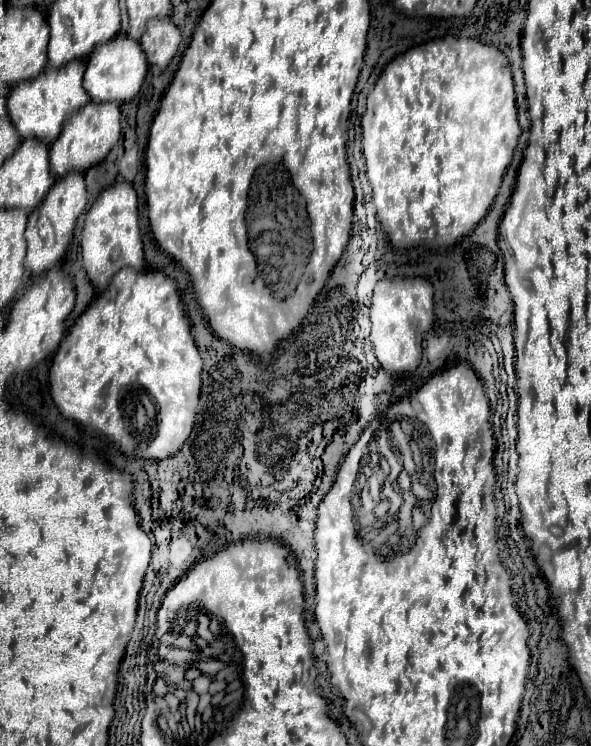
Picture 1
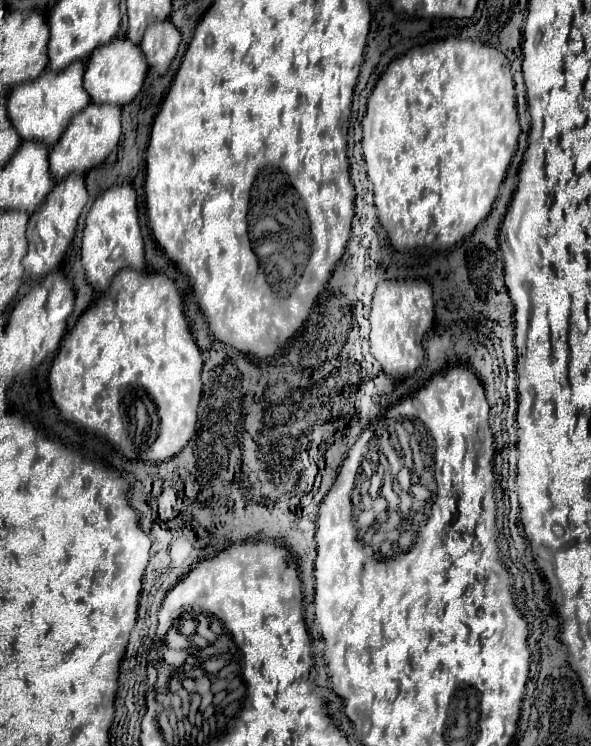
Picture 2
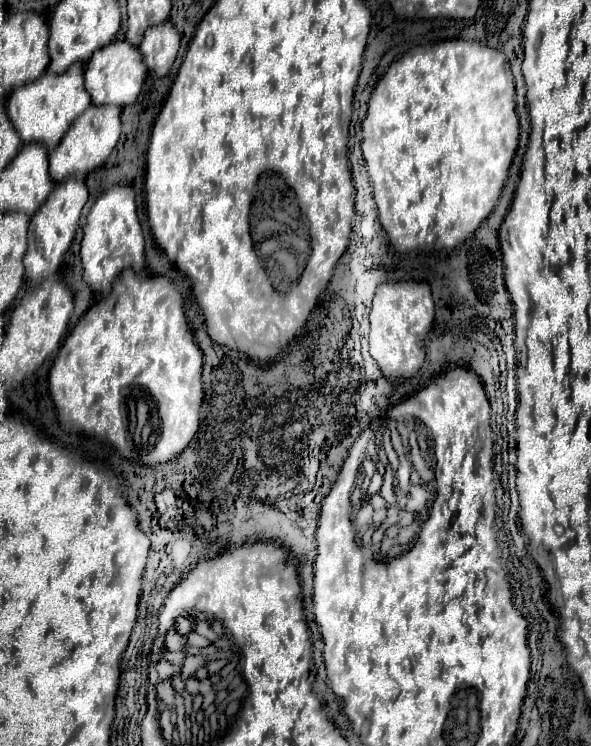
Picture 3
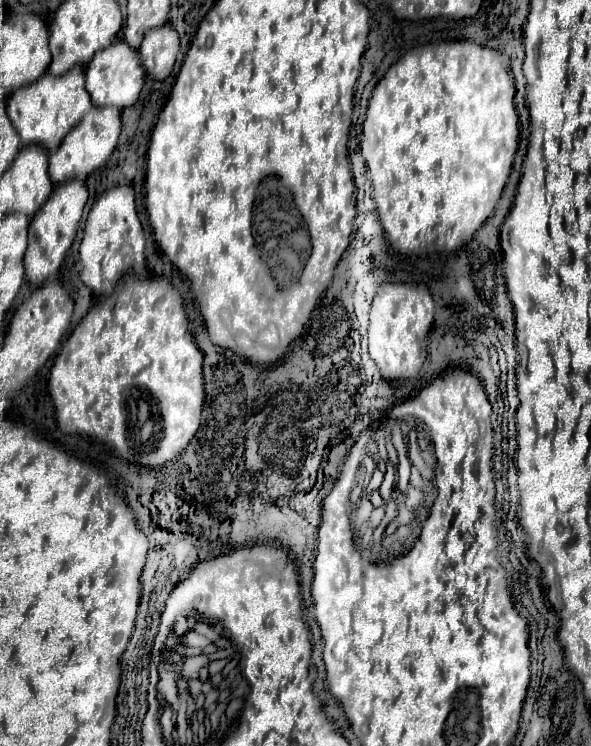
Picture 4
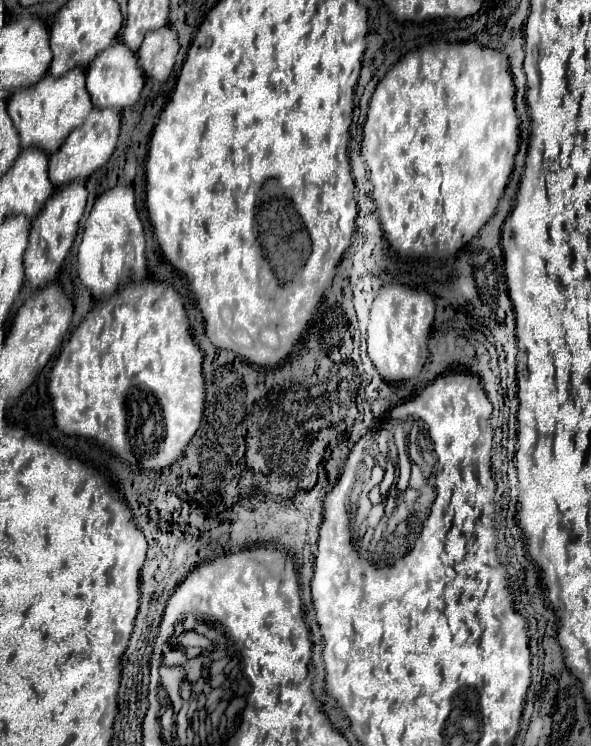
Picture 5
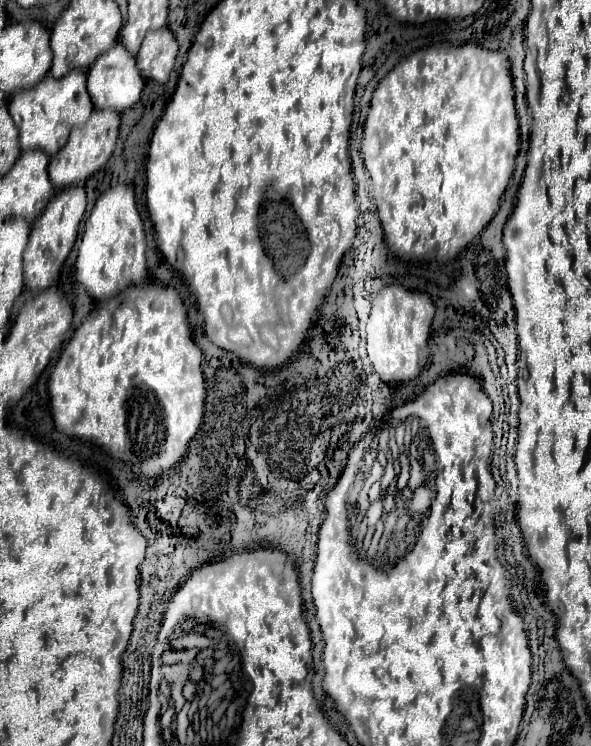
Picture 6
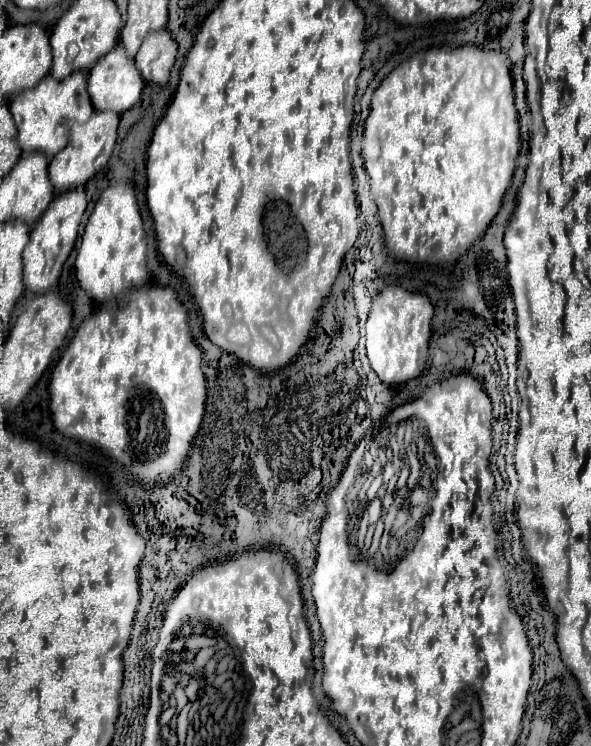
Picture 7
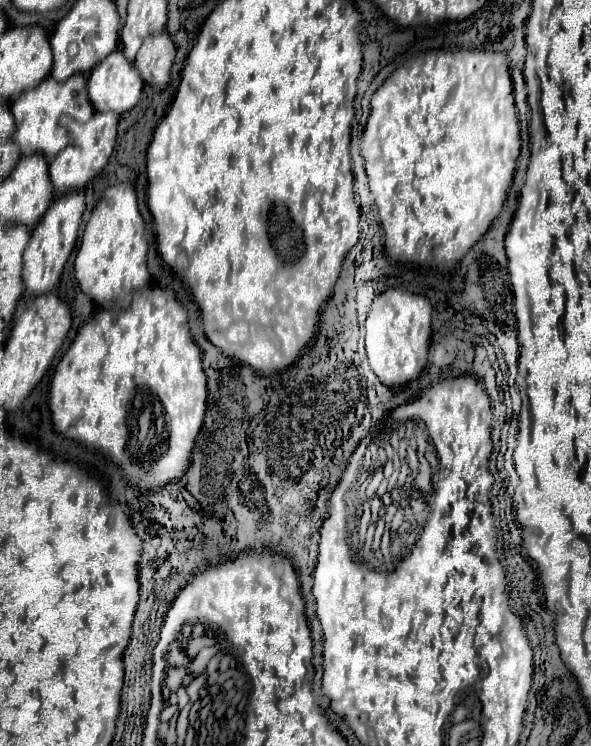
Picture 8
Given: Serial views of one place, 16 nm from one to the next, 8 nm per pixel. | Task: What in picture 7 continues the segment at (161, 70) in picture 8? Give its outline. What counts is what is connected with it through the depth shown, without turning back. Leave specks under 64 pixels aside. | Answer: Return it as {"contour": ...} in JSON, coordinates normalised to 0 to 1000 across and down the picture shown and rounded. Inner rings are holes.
{"contour":[[[284,40],[257,43],[230,72],[230,91],[247,110],[281,115],[288,107],[288,94],[294,88],[298,70],[301,62],[284,46]]]}

